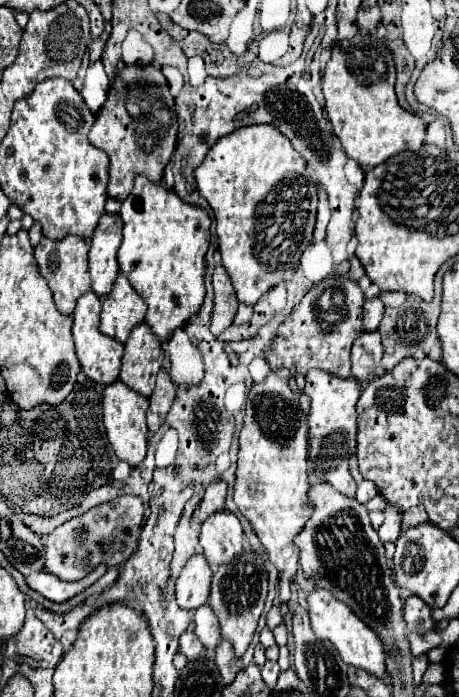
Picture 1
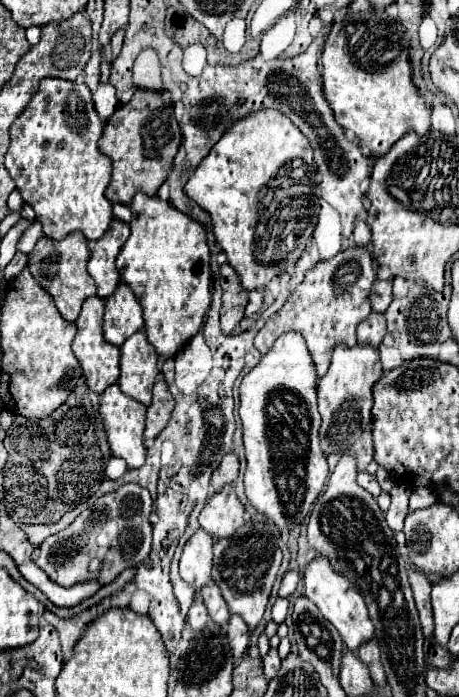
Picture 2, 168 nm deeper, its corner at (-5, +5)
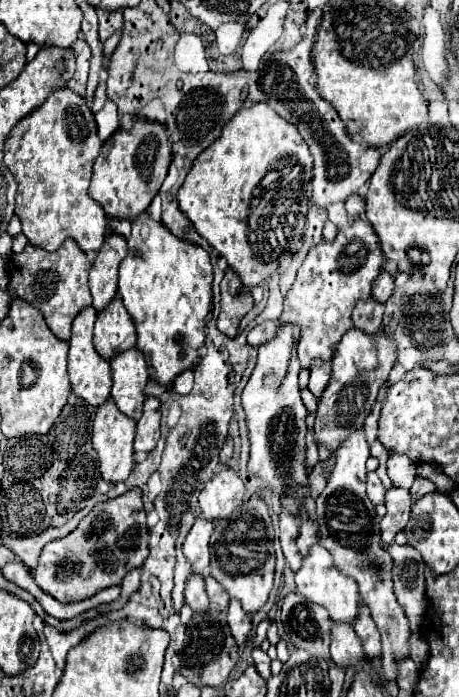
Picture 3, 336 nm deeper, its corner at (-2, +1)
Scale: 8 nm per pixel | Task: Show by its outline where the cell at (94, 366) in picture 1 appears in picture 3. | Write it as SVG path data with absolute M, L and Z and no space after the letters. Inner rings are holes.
M93 307L83 309L75 321L73 321L73 331L71 331L71 339L69 339L69 381L71 381L71 391L85 399L89 405L97 407L103 401L109 399L109 391L111 391L111 369L109 363L93 349L93 325L95 325L95 317L97 311Z

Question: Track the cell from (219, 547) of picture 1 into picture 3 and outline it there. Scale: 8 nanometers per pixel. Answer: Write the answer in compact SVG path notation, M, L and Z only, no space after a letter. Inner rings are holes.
M225 467L217 471L199 493L201 515L211 521L229 517L241 505L243 493L245 493L245 485L233 469Z

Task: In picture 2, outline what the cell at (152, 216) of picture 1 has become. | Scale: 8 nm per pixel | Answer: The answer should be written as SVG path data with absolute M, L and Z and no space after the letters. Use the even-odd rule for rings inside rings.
M138 191L130 209L132 233L116 259L116 267L122 281L130 285L142 303L144 329L150 343L156 347L158 355L174 357L176 351L198 333L210 309L212 275L206 229L158 195L150 197Z

